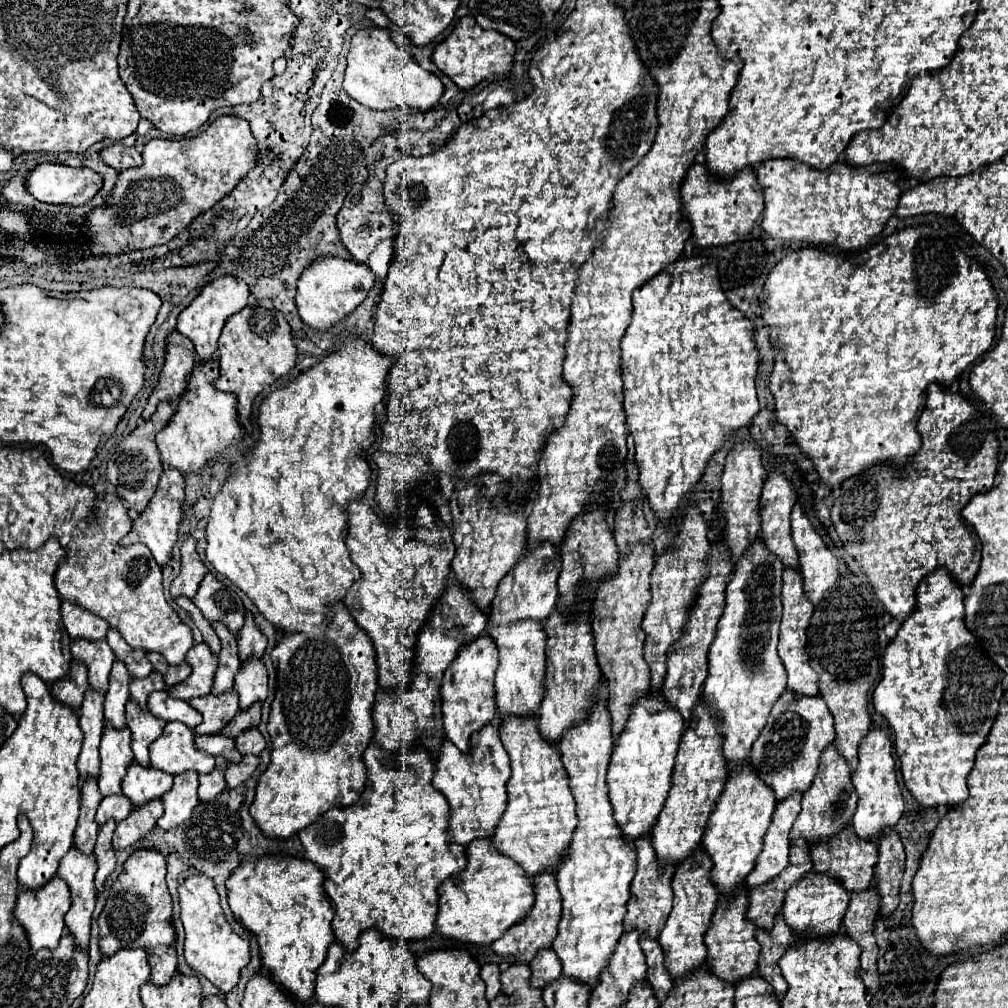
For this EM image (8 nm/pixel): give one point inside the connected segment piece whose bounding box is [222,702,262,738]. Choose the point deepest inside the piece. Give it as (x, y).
(245, 719)

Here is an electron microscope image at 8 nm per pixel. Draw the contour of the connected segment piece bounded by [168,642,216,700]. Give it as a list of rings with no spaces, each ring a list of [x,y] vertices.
[[[200,642],[194,644],[192,650],[188,650],[186,662],[192,666],[192,674],[184,682],[172,686],[172,690],[168,690],[170,696],[180,700],[190,700],[194,696],[210,694],[212,678],[216,672],[216,654],[212,654],[206,642]]]

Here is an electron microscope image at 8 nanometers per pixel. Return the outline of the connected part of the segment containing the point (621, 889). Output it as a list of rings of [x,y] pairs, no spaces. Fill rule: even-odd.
[[[604,680],[604,686],[600,686],[600,698],[596,698],[596,706],[592,706],[592,714],[580,722],[580,726],[572,726],[568,734],[564,734],[564,742],[560,742],[562,750],[562,762],[570,776],[570,788],[576,798],[576,816],[578,826],[574,830],[574,836],[570,840],[570,846],[566,848],[562,862],[556,870],[558,888],[562,894],[562,920],[558,924],[558,936],[552,942],[552,948],[556,950],[558,958],[564,966],[564,976],[578,978],[590,988],[596,986],[600,972],[606,968],[608,958],[612,956],[616,942],[620,940],[624,928],[622,920],[626,914],[626,902],[630,898],[630,882],[636,872],[636,850],[630,842],[622,840],[622,830],[616,826],[612,804],[608,800],[608,786],[606,786],[606,770],[612,756],[612,716],[608,714],[608,682]]]

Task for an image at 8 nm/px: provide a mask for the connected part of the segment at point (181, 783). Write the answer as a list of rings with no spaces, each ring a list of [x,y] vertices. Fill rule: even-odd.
[[[184,772],[174,776],[174,786],[168,794],[164,794],[164,814],[158,818],[158,826],[164,830],[172,830],[178,824],[186,822],[198,804],[198,774]]]

